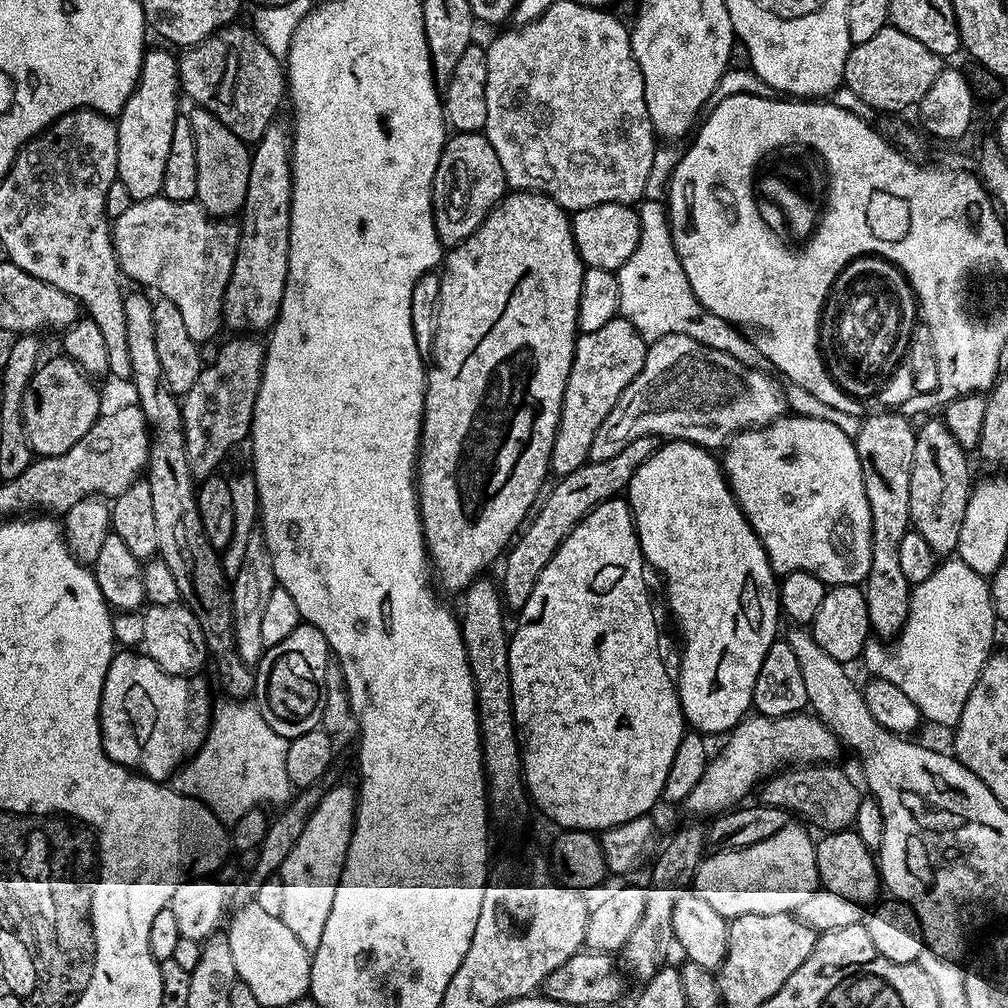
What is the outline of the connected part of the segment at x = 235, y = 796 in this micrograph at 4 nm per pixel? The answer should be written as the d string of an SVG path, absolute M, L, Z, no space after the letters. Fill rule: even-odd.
M225 699L224 704L217 703L212 713L212 725L208 727L208 736L201 744L200 749L197 750L196 755L191 757L179 769L178 777L180 776L180 784L178 783L179 791L183 792L186 796L194 796L196 799L208 805L221 820L225 822L239 821L241 816L247 812L253 811L257 806L264 806L260 804L276 804L279 800L287 801L290 796L290 785L288 783L288 775L286 774L286 750L288 749L288 740L285 737L278 735L272 727L266 722L263 711L255 703L241 702L238 700Z

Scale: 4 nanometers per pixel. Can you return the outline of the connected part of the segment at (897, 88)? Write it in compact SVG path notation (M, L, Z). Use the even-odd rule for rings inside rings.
M889 26L878 30L866 42L853 44L846 58L843 87L880 112L900 112L911 104L912 107L919 105L922 94L930 90L944 67L945 61L934 50L926 50L910 34L902 34L902 30Z

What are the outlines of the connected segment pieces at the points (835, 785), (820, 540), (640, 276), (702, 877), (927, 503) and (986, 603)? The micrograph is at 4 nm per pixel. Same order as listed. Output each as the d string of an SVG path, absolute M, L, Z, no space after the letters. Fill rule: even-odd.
M825 762L819 766L800 766L795 770L781 770L763 781L759 789L760 796L758 792L759 803L782 808L792 814L797 812L809 820L807 821L809 825L817 824L818 827L824 828L820 830L825 833L851 829L856 823L862 792L856 789L855 782L842 769L832 767L836 766Z
M785 414L773 424L739 432L732 437L724 454L722 467L728 477L728 485L754 534L762 542L777 577L789 576L791 572L809 572L825 586L860 586L867 581L872 557L870 502L866 502L862 466L858 462L853 437L842 434L834 422Z
M663 199L639 201L638 211L641 222L641 237L637 249L616 272L618 294L620 295L619 315L628 320L642 339L651 342L666 334L686 334L708 348L722 350L730 358L738 358L748 368L760 368L765 363L762 355L735 324L718 318L690 290L690 282L682 270L682 262L674 250L672 228L668 224L666 204Z
M790 822L782 830L778 830L778 834L770 834L770 838L762 842L754 842L754 846L716 850L705 855L696 871L695 891L700 892L702 898L710 906L714 906L714 910L718 910L718 914L722 914L725 918L742 914L792 912L798 906L798 902L806 902L806 897L814 894L814 890L820 887L814 836L807 832L809 831L807 827L804 828L799 828L796 822Z
M943 419L928 420L924 425L916 428L914 442L914 466L910 470L910 518L911 527L922 538L926 538L930 550L936 552L937 557L948 558L956 552L958 538L962 534L962 518L966 518L968 494L974 487L974 479L968 473L969 453L956 441L954 434L944 425Z
M948 558L937 567L936 573L929 580L913 587L908 621L891 645L892 653L888 656L887 643L875 638L869 639L864 645L862 664L868 667L869 677L894 682L894 686L898 686L898 690L905 692L910 702L918 706L925 721L952 728L960 723L966 698L970 698L970 690L974 690L974 682L978 682L982 666L986 666L989 656L994 651L992 643L996 640L996 624L998 625L998 617L996 605L992 603L989 581L970 570L966 562L958 558Z

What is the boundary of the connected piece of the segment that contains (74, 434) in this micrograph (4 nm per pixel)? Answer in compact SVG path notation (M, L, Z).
M57 354L53 360L45 359L37 367L36 373L30 378L26 386L26 394L22 398L22 422L26 426L26 438L30 442L33 453L37 457L57 456L66 454L74 442L78 442L94 426L94 422L102 415L100 396L96 393L93 381L73 360L63 354Z

